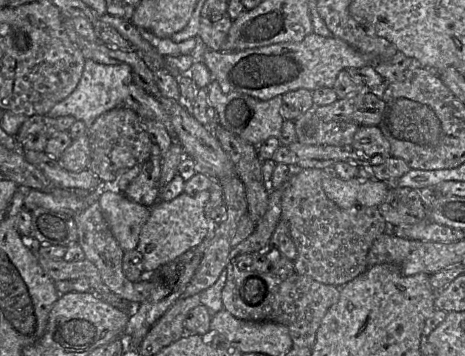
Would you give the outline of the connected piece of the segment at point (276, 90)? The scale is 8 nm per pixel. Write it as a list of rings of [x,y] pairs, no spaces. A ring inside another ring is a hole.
[[[311,33],[300,42],[277,43],[242,51],[219,52],[210,50],[198,40],[190,54],[194,62],[202,62],[209,69],[211,80],[218,82],[224,93],[240,93],[261,101],[307,89],[332,88],[338,74],[348,68],[373,64],[345,41],[334,36],[324,37]]]

